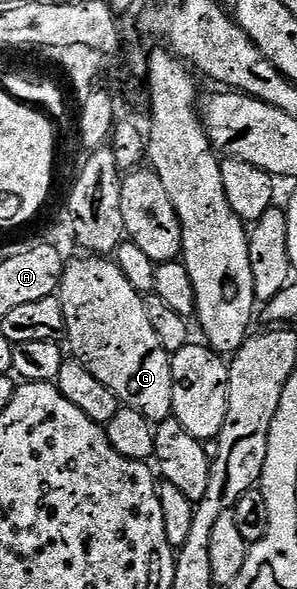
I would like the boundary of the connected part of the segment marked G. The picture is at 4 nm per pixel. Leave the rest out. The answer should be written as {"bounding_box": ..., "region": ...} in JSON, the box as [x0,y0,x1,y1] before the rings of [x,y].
{"bounding_box":[59,255,173,423],"region":[[[81,255],[78,261],[70,260],[65,267],[65,274],[61,280],[61,288],[59,296],[63,303],[63,315],[65,316],[65,337],[69,341],[68,348],[73,348],[72,356],[83,362],[87,367],[87,371],[91,371],[91,375],[95,375],[95,379],[99,379],[99,383],[103,383],[103,387],[111,387],[111,391],[120,399],[122,406],[139,411],[146,419],[154,423],[160,423],[170,416],[173,412],[173,404],[171,403],[171,387],[173,380],[171,379],[171,354],[163,347],[163,343],[159,343],[159,339],[155,336],[155,331],[151,327],[151,323],[147,320],[147,311],[145,310],[145,302],[142,294],[135,291],[135,287],[127,281],[127,275],[123,273],[121,268],[117,266],[116,260],[110,259],[105,255]]]}

